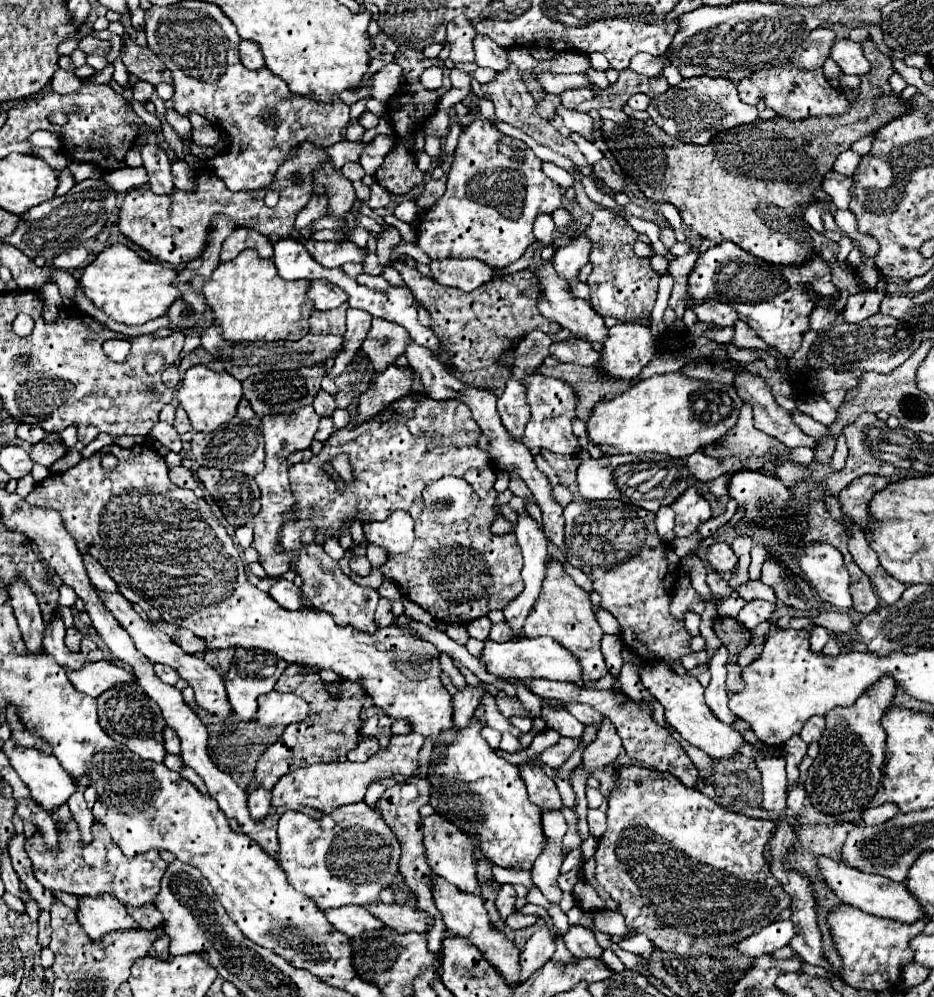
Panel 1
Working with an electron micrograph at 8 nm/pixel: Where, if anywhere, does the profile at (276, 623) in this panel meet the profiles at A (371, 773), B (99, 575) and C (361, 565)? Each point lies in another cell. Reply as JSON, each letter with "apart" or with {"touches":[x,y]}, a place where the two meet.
{"A":{"touches":[418,733]},"B":{"touches":[101,565]},"C":"apart"}

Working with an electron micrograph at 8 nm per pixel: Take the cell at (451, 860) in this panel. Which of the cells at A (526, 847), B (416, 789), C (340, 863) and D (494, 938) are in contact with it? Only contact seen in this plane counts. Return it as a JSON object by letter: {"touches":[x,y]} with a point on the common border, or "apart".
{"A":{"touches":[456,826]},"B":{"touches":[422,848]},"C":"apart","D":{"touches":[456,886]}}

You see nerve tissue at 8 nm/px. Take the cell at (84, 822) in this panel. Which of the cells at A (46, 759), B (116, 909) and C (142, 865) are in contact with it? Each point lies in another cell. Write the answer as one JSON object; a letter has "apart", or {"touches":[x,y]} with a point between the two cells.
{"A":{"touches":[71,794]},"B":"apart","C":{"touches":[79,831]}}

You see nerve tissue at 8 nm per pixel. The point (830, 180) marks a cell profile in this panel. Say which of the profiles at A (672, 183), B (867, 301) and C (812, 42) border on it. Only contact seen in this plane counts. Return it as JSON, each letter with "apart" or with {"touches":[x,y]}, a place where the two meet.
{"A":{"touches":[822,177]},"B":"apart","C":"apart"}

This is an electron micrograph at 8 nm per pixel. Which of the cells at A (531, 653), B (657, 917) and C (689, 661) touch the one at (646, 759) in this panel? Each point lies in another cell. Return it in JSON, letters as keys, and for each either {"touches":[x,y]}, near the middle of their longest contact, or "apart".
{"A":{"touches":[543,678]},"B":{"touches":[666,773]},"C":"apart"}

